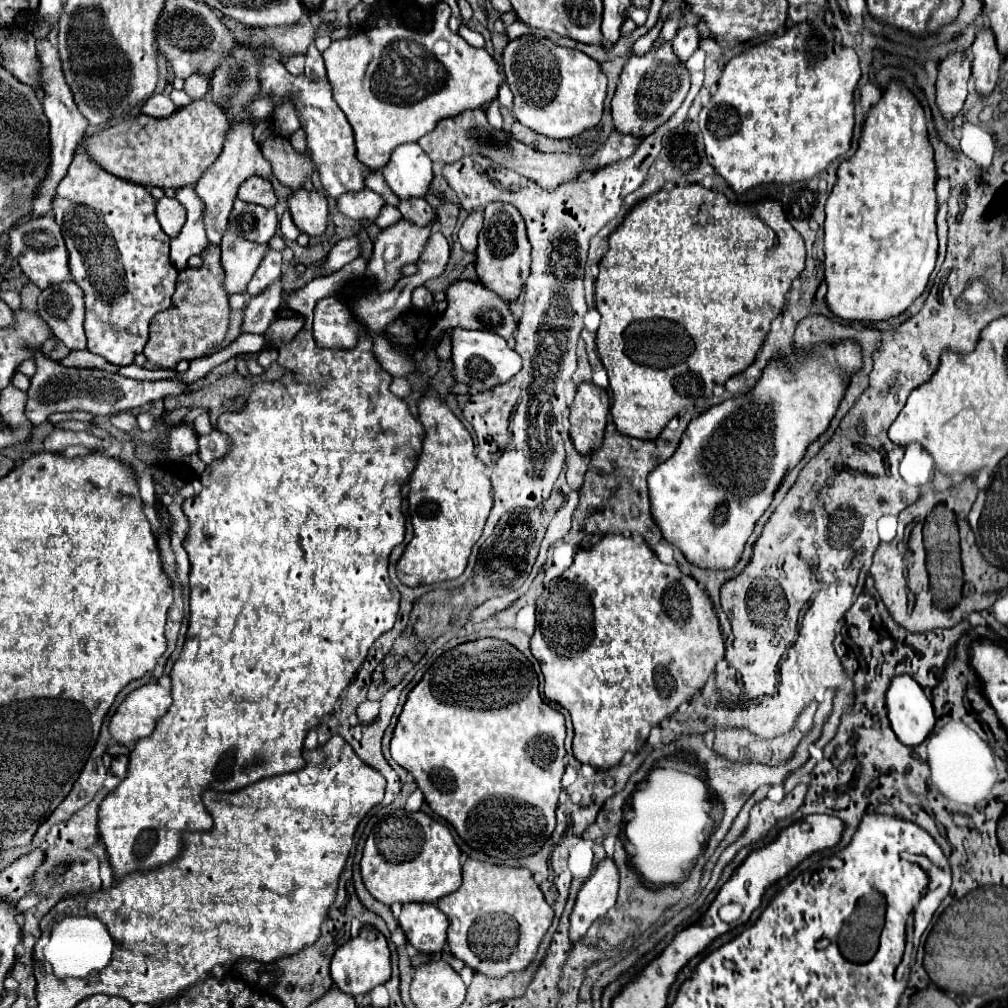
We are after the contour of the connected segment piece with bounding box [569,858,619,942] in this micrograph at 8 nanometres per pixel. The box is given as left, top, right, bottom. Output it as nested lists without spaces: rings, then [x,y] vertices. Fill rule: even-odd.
[[[605,858],[597,864],[595,872],[589,876],[589,880],[581,886],[577,894],[575,908],[571,912],[571,924],[569,924],[569,938],[575,942],[583,938],[589,930],[589,926],[605,916],[609,908],[615,906],[617,900],[617,888],[619,888],[619,870],[615,868],[615,862],[611,858]]]

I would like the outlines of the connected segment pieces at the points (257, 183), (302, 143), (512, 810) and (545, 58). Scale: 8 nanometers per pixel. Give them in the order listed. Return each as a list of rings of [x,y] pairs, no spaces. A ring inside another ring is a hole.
[[[261,176],[247,178],[237,192],[237,198],[249,204],[259,204],[265,208],[273,208],[277,204],[277,196],[273,192],[273,186],[269,180],[263,180]]]
[[[302,128],[292,134],[290,143],[296,152],[303,153],[307,150],[305,132]]]
[[[481,638],[475,642],[459,644],[447,652],[443,652],[431,668],[425,672],[421,682],[411,690],[407,696],[407,702],[403,706],[403,712],[399,716],[399,722],[395,726],[393,738],[391,738],[391,756],[393,760],[403,766],[407,772],[413,774],[419,790],[425,796],[425,802],[429,808],[443,820],[447,820],[459,834],[459,838],[469,844],[471,848],[485,852],[491,858],[509,860],[509,858],[521,858],[531,856],[543,848],[543,844],[549,840],[549,836],[555,830],[555,810],[557,810],[557,798],[561,792],[561,776],[565,770],[565,718],[561,712],[551,708],[541,696],[537,688],[537,674],[533,672],[531,662],[511,644],[495,638]]]
[[[527,34],[503,48],[503,68],[507,84],[515,94],[513,114],[523,126],[547,138],[563,140],[579,136],[601,122],[607,76],[599,62],[581,50],[563,48],[545,36]]]

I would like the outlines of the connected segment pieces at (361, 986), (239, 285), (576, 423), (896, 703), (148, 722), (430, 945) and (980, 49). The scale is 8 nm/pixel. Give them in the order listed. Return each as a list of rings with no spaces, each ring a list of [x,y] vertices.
[[[363,926],[357,938],[351,938],[335,952],[331,960],[331,978],[335,988],[339,988],[341,992],[353,998],[371,992],[379,984],[385,984],[391,978],[391,960],[389,960],[389,946],[385,936],[377,928]]]
[[[227,232],[221,242],[221,262],[225,268],[225,288],[229,294],[245,292],[247,282],[261,264],[269,244],[253,244],[235,232]]]
[[[581,384],[569,408],[571,440],[579,454],[591,454],[603,440],[609,414],[609,396],[595,384]]]
[[[895,676],[887,690],[891,728],[905,746],[919,746],[935,726],[935,712],[923,688],[911,676]]]
[[[157,682],[133,690],[111,718],[111,736],[119,744],[133,748],[137,740],[153,732],[159,716],[163,716],[169,710],[171,702],[171,690],[163,688]]]
[[[405,904],[399,926],[417,952],[435,954],[445,946],[449,922],[433,904]]]
[[[981,28],[971,46],[973,62],[971,62],[971,78],[975,82],[975,90],[981,96],[989,96],[997,82],[997,72],[1003,62],[999,50],[995,48],[995,36],[991,36],[989,28]]]

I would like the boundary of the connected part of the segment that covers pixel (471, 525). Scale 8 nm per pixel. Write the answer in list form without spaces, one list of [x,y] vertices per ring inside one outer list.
[[[433,388],[425,390],[417,408],[425,436],[415,460],[415,470],[407,480],[411,490],[409,514],[415,534],[397,562],[399,580],[411,588],[459,578],[493,506],[491,480],[485,472],[485,464],[475,456],[471,434],[461,420],[439,400]]]

